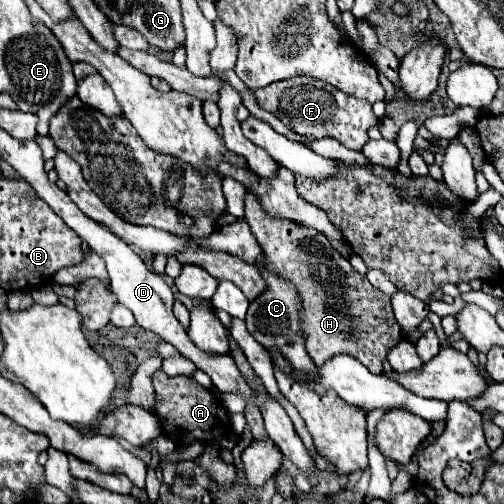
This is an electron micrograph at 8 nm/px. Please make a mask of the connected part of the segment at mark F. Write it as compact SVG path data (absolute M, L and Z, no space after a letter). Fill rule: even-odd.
M293 76L281 82L273 82L261 90L255 90L255 96L265 110L275 114L293 132L307 136L309 140L331 136L353 150L361 150L361 144L369 140L367 130L379 122L367 100L353 98L333 88L331 84L311 76Z

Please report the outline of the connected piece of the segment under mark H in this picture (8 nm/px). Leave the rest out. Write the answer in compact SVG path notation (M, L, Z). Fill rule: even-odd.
M253 192L245 194L245 220L269 258L271 268L297 286L305 308L303 328L307 352L313 362L323 366L337 354L349 354L361 360L369 372L381 374L389 350L403 338L389 296L373 288L367 276L359 274L341 252L331 250L329 240L319 230L295 220L269 216Z

